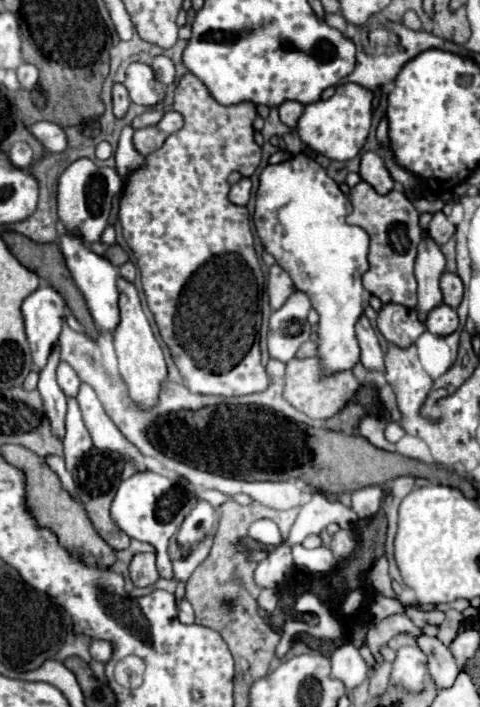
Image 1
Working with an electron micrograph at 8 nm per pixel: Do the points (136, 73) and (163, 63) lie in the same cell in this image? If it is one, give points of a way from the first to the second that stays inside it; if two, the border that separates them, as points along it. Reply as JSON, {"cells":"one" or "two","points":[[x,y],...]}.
{"cells":"two","points":[[150,65],[153,69],[155,78],[159,80],[159,82],[162,82],[162,85],[165,86]]}

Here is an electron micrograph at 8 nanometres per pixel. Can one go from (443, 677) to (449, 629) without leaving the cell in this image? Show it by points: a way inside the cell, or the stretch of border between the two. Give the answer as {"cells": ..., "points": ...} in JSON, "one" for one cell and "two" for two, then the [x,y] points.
{"cells":"two","points":[[434,635],[445,646],[449,647]]}

